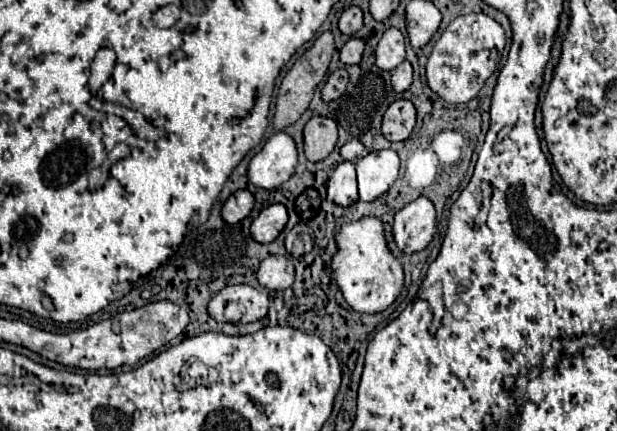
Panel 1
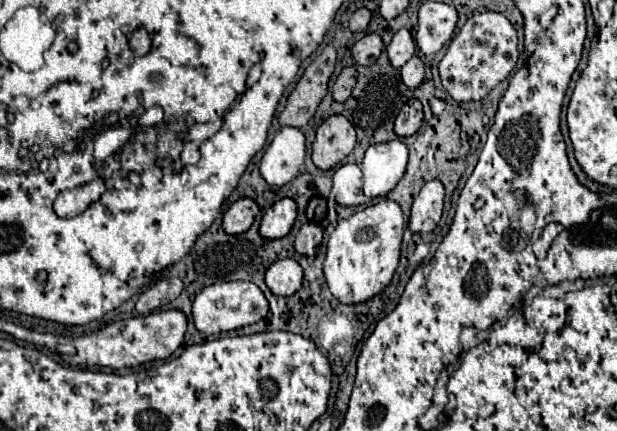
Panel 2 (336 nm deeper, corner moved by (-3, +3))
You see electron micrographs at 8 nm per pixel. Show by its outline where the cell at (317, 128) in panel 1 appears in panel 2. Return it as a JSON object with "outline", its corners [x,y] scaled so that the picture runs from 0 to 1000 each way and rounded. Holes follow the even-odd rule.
{"outline":[[[558,269],[528,274],[512,302],[506,334],[506,376],[519,394],[538,394],[577,339],[577,302]]]}

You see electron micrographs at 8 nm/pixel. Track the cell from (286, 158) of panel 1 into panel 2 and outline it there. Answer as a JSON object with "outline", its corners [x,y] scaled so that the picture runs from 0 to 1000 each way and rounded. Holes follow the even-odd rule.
{"outline":[[[457,297],[421,376],[421,399],[438,432],[460,432],[473,422],[496,362],[496,325],[483,297]]]}

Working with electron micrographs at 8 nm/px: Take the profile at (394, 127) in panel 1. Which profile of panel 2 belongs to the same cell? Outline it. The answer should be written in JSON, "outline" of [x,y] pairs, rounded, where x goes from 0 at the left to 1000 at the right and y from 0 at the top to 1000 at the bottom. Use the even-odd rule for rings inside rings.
{"outline":[[[668,227],[652,246],[648,265],[642,269],[639,306],[645,316],[668,316],[677,306],[681,288],[684,288],[684,241],[681,241],[681,232]]]}

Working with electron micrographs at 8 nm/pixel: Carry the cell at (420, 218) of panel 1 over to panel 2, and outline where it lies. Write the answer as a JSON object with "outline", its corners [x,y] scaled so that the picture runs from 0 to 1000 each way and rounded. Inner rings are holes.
{"outline":[[[697,418],[687,427],[681,450],[671,459],[661,529],[668,538],[700,538],[716,501],[720,432],[713,418]]]}

